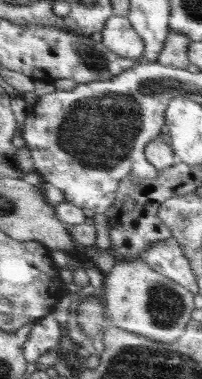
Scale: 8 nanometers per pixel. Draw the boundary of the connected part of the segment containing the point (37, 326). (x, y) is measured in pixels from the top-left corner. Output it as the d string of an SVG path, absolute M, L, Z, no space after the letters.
M53 313L34 322L24 343L24 356L28 362L36 363L38 357L47 350L58 347L61 328Z

